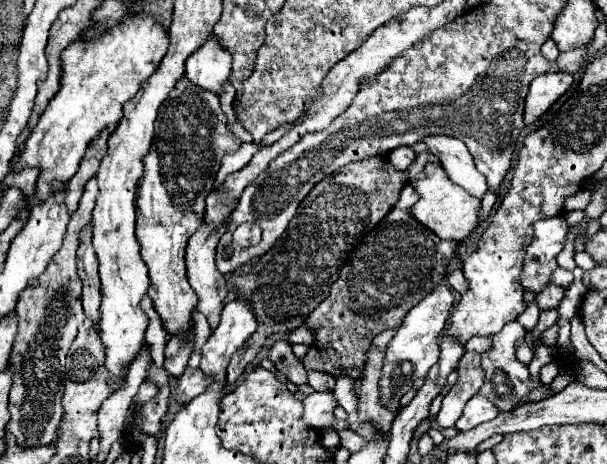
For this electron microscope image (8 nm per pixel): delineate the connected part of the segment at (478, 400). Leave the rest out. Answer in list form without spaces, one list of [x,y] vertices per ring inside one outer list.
[[[474,394],[468,402],[466,402],[466,408],[464,408],[464,414],[462,418],[456,422],[456,428],[458,430],[470,430],[482,422],[488,422],[492,418],[498,416],[498,408],[482,394]]]

